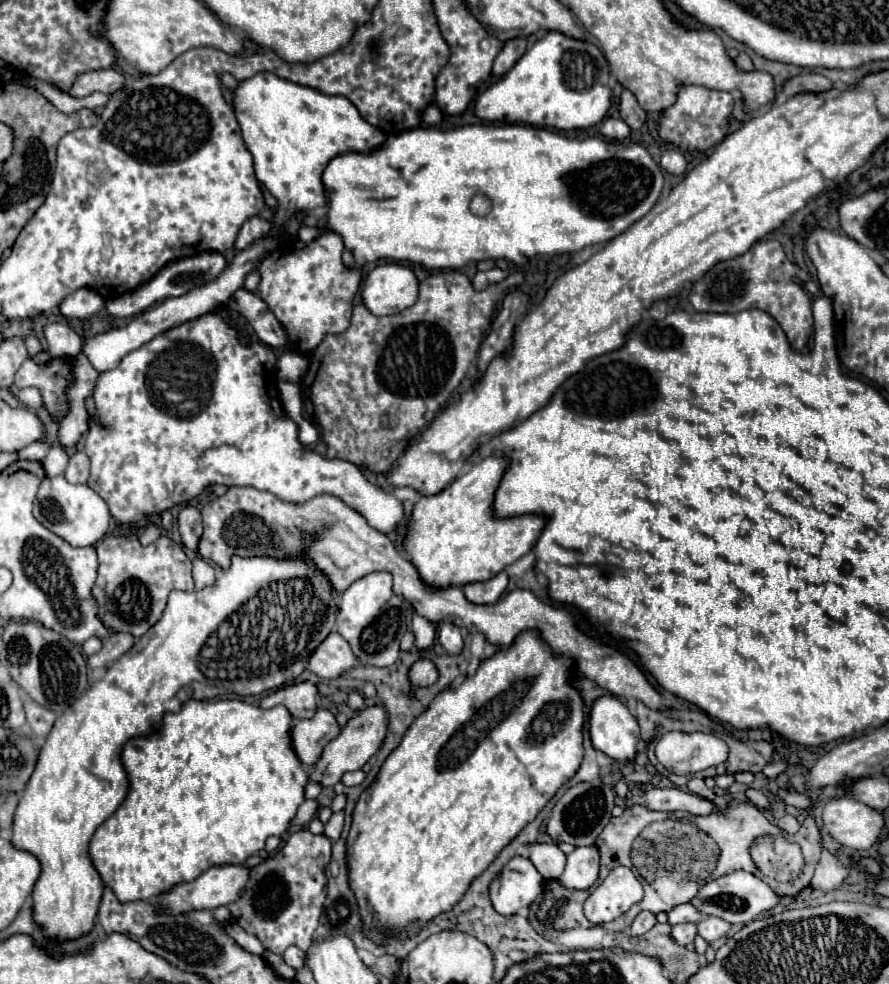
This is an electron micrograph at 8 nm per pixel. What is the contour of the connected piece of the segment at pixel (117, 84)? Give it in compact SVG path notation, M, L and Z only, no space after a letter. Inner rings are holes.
M109 69L109 71L89 71L85 75L77 77L77 83L73 83L71 87L71 95L73 97L87 97L95 91L101 93L115 93L119 89L125 87L125 77L119 69Z

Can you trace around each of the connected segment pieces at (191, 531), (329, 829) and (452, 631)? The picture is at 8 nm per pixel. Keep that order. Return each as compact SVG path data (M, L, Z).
M185 505L179 511L177 523L179 523L181 537L183 537L183 545L191 551L197 551L197 545L201 539L201 513L195 507Z
M343 811L333 813L333 817L325 825L325 837L329 841L337 841L341 837L341 831L343 831Z
M443 623L439 627L439 635L437 635L439 643L443 645L445 653L449 655L457 655L463 649L463 637L461 637L461 629L453 623Z

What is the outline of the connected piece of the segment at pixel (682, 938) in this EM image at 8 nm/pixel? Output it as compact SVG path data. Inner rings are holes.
M683 923L683 925L675 925L671 929L671 937L679 943L679 945L691 945L697 937L697 923Z

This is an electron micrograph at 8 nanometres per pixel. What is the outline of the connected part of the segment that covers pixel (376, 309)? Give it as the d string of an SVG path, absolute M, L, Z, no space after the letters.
M399 263L377 265L363 283L363 305L373 315L397 315L417 301L417 279Z

